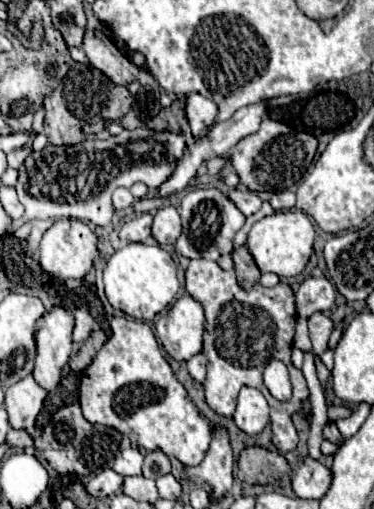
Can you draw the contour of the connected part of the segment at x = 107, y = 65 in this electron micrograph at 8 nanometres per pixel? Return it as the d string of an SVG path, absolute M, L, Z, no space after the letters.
M87 30L83 38L83 52L89 58L89 64L99 68L111 82L119 86L127 86L137 78L139 68L131 64L125 56L115 52L105 44L103 32L97 30Z

